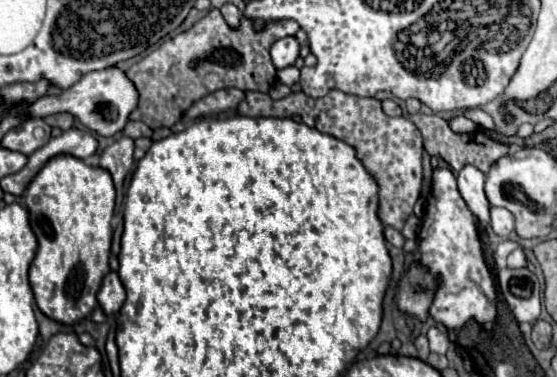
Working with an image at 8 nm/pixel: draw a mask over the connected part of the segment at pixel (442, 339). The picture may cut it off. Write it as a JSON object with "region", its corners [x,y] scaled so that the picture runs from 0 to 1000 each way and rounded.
{"region":[[[774,867],[767,894],[770,894],[770,920],[774,920],[777,936],[803,936],[803,926],[806,926],[806,894],[792,873]]]}

